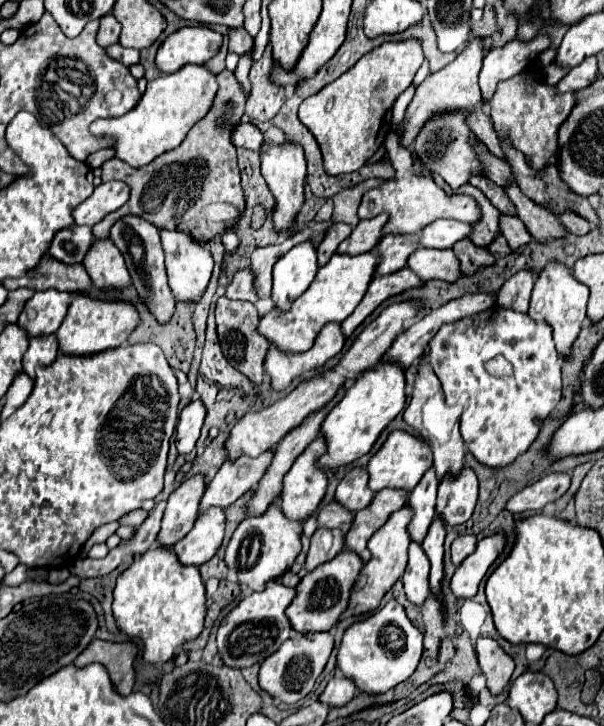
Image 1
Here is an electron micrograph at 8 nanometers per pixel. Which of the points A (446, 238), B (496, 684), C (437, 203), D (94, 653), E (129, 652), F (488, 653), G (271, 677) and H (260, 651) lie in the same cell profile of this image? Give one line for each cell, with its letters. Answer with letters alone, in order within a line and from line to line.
A
B F
C
D E
G
H

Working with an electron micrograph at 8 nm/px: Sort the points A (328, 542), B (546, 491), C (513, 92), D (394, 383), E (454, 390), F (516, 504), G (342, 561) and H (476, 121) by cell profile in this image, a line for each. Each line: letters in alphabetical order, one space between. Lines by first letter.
A
B F
C
D
E
G
H

